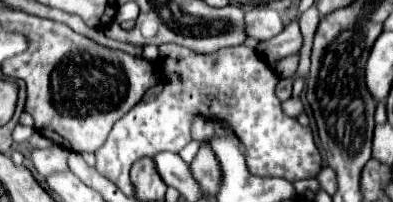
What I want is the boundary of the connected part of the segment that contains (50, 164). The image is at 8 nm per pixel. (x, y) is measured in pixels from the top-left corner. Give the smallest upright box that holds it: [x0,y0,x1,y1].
[31,145,71,177]

